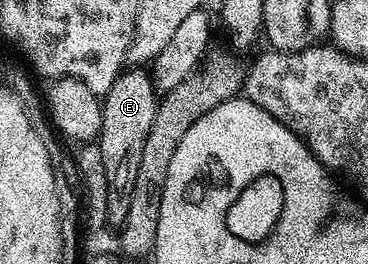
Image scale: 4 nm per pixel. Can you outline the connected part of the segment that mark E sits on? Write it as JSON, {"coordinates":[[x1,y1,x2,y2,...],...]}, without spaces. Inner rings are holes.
{"coordinates":[[141,68,126,69,103,95,99,145,103,152,103,168,107,168,107,219,114,222,114,227,125,224,131,192,135,189,135,176,143,157,143,144,151,132,151,120,155,120,158,101,152,77]]}

